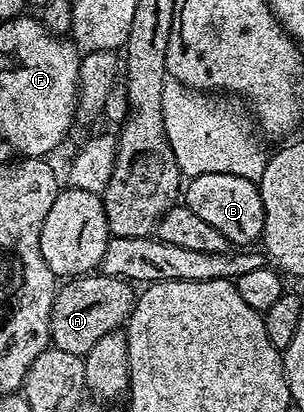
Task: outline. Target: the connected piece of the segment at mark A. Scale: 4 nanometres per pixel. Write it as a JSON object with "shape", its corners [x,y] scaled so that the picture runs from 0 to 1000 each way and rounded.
{"shape":[[[293,665],[201,687],[164,762],[168,842],[280,864],[336,811],[385,803],[418,779],[441,735],[434,699],[424,682],[339,665]]]}

